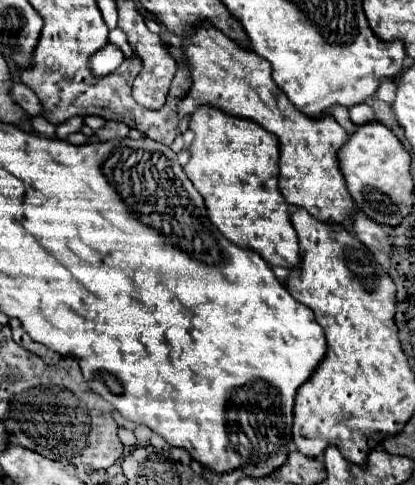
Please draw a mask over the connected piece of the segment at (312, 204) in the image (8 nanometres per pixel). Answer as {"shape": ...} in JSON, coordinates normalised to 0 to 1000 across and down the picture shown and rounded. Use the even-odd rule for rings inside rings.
{"shape":[[[484,49],[465,74],[436,78],[436,87],[446,120],[455,124],[465,177],[451,198],[431,206],[431,239],[465,235],[480,219],[513,219],[557,239],[629,256],[629,264],[672,285],[672,392],[687,412],[735,429],[764,454],[836,466],[860,429],[817,346],[817,309],[836,297],[841,280],[802,239],[788,239],[783,247],[745,247],[745,239],[725,239],[725,231],[696,214],[687,190],[658,169],[648,128],[614,107],[576,99],[508,49]]]}

